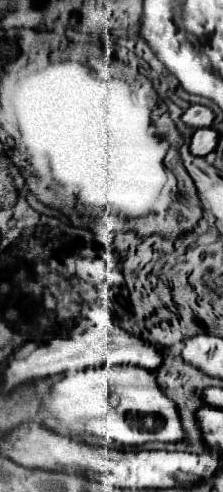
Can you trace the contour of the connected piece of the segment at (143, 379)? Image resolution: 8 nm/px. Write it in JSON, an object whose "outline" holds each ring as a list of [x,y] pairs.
{"outline":[[[101,366],[81,372],[67,372],[45,398],[41,424],[77,436],[81,432],[107,436],[121,446],[139,446],[145,442],[183,442],[187,432],[181,424],[177,404],[163,394],[151,370],[139,366]]]}

